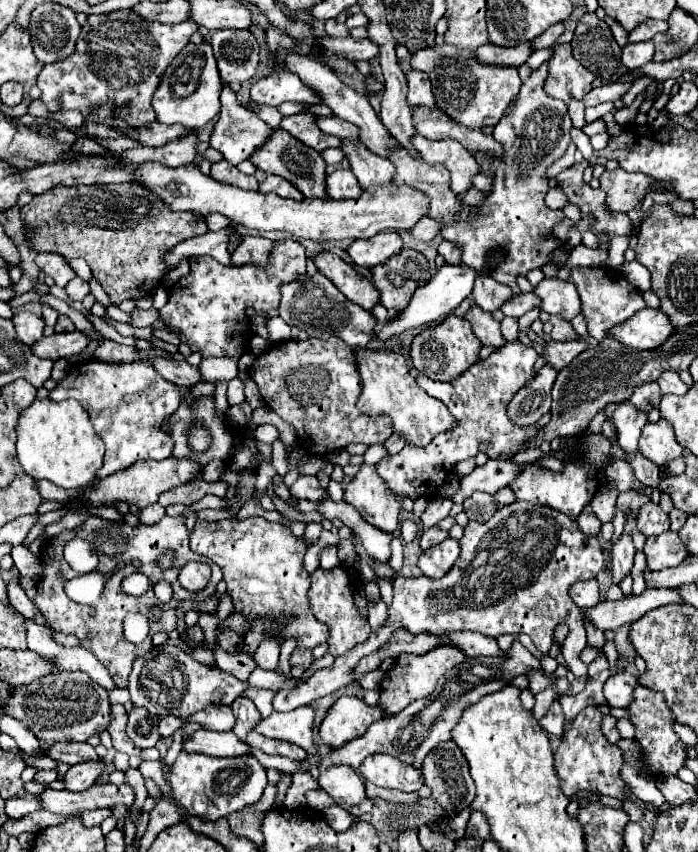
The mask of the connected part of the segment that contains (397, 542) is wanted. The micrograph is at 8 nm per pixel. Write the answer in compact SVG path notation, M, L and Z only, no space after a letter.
M394 537L390 544L391 557L388 564L394 569L399 570L402 567L404 554L402 542L399 538Z

